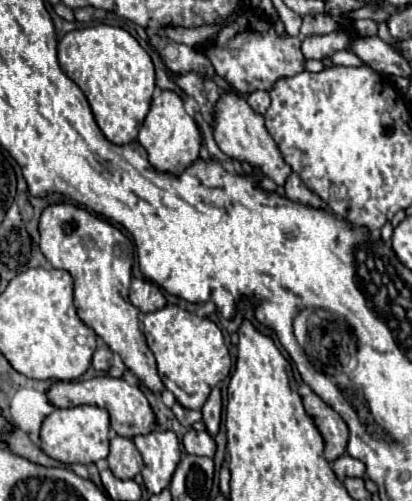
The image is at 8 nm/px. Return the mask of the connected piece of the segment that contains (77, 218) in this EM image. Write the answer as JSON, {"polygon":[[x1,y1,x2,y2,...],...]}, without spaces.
{"polygon":[[54,203,48,205,42,211,40,223,38,223,38,231,40,231,40,249,44,253,44,257,52,263,52,267,56,269,66,269,72,279,74,279,74,305,78,311,78,317,96,331,96,335,114,351,122,357,124,365,152,391,162,391,164,385,156,373,156,361,152,351,148,349,144,335,140,331,140,321,138,321,138,309,130,303,128,299,128,289,130,289,130,279,132,279,132,255,134,255,134,243,120,231,116,229,112,223,108,223,106,219,100,219,92,213,88,213,86,209,80,209,72,203]]}

